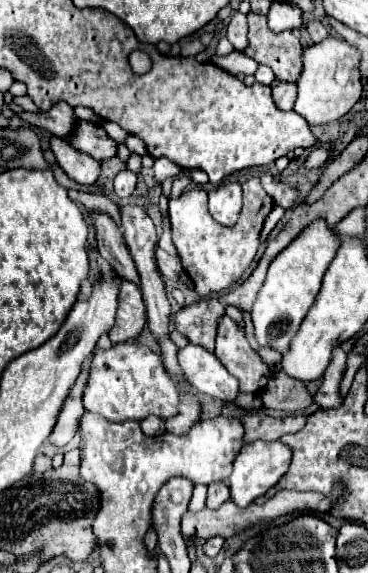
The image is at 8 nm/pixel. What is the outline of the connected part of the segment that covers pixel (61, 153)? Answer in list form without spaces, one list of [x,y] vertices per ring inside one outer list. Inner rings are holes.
[[[52,137],[50,149],[54,151],[58,165],[78,185],[92,185],[100,179],[100,161],[96,161],[90,155],[74,149],[68,141],[64,141],[60,137]]]

